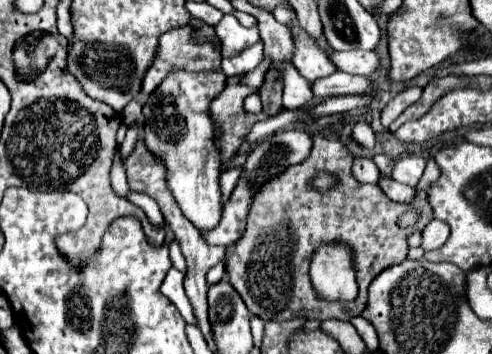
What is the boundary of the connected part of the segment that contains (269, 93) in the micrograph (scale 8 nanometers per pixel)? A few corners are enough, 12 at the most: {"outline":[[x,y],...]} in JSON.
{"outline":[[268,67],[256,91],[262,113],[274,117],[282,111],[280,69]]}

